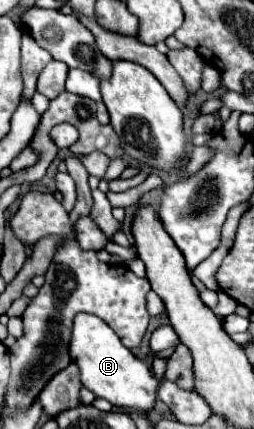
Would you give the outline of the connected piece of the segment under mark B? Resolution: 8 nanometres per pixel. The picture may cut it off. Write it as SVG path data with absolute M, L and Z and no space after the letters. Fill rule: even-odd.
M81 313L75 317L73 337L69 345L69 353L73 363L81 369L81 381L87 389L91 389L97 397L107 399L115 407L123 409L137 409L137 411L151 411L155 407L159 379L153 377L151 369L145 361L137 359L115 335L115 331L99 321L95 315Z

